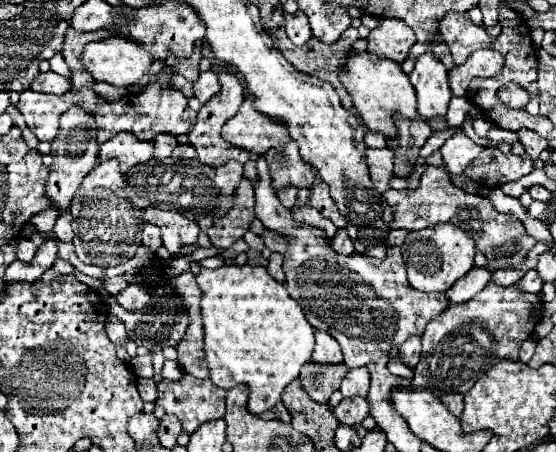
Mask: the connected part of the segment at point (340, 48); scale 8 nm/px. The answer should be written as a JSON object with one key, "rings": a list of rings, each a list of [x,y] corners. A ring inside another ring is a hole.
{"rings":[[[348,28],[342,32],[340,40],[332,46],[316,38],[310,38],[302,46],[302,50],[282,50],[282,52],[284,52],[284,58],[288,58],[288,62],[294,64],[300,72],[330,82],[336,91],[344,90],[338,80],[338,72],[344,64],[348,48],[352,48],[356,40],[358,40],[358,30]]]}

